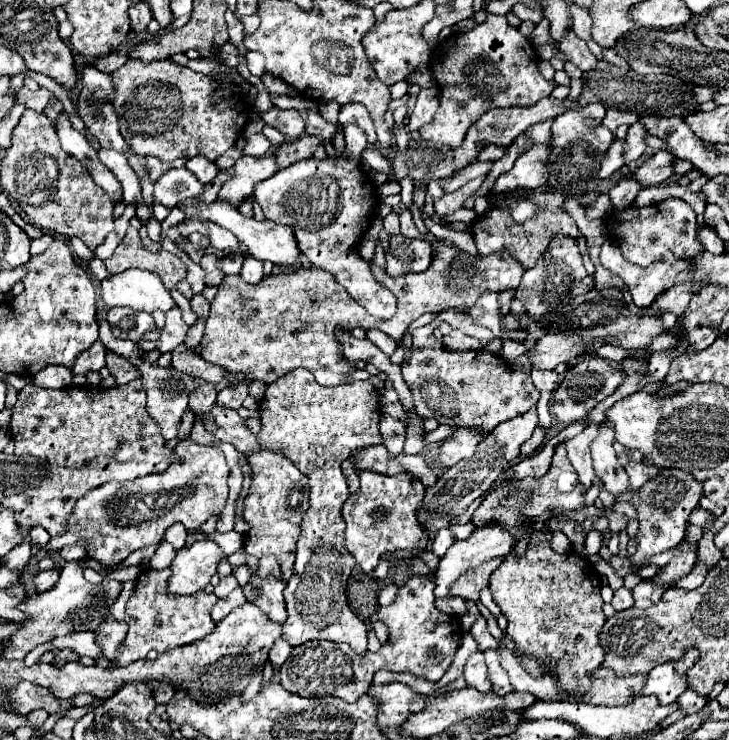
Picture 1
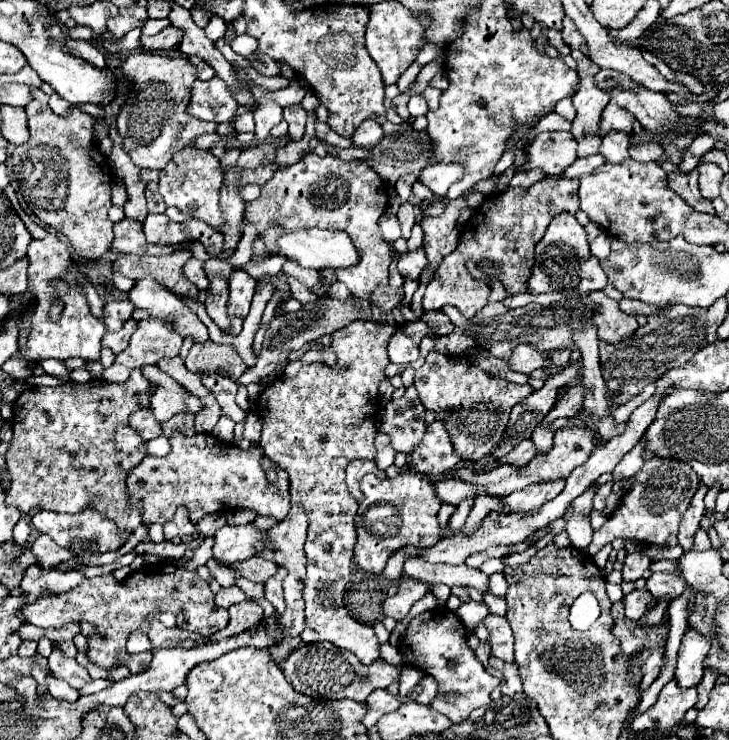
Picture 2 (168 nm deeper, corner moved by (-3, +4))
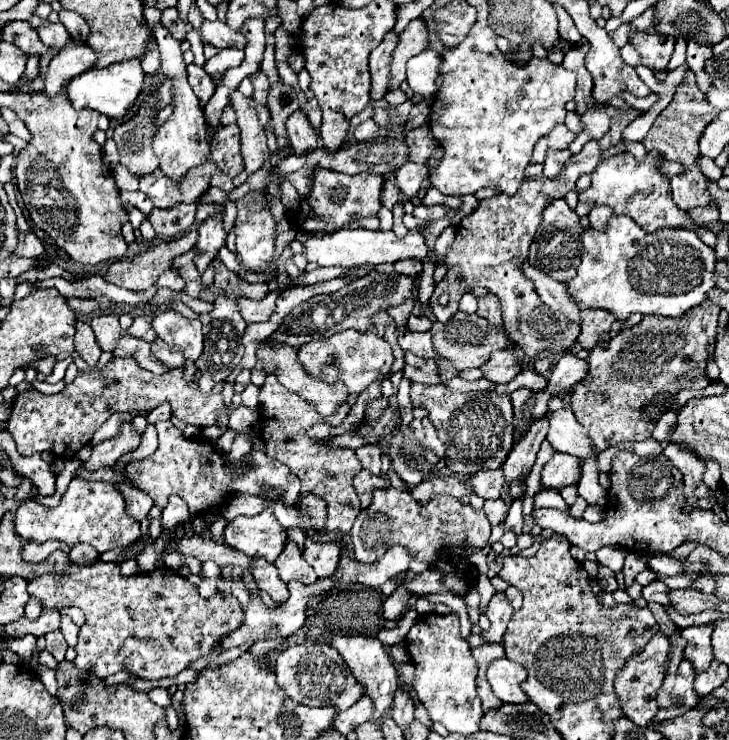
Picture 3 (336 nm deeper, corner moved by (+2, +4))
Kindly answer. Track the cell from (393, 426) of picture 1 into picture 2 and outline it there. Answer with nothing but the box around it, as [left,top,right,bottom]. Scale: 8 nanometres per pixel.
[375,433,397,471]

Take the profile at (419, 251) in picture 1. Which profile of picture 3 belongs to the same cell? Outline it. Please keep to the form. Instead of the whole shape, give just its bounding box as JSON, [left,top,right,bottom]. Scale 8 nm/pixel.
[394,259,422,277]

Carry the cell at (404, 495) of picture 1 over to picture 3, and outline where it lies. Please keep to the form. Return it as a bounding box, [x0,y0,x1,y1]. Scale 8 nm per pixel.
[352,489,490,595]

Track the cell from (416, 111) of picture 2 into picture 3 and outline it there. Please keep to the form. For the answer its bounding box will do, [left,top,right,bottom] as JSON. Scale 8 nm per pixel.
[408,51,440,101]

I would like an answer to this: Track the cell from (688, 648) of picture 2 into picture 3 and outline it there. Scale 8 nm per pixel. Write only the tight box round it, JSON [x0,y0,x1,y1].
[680,623,712,673]

